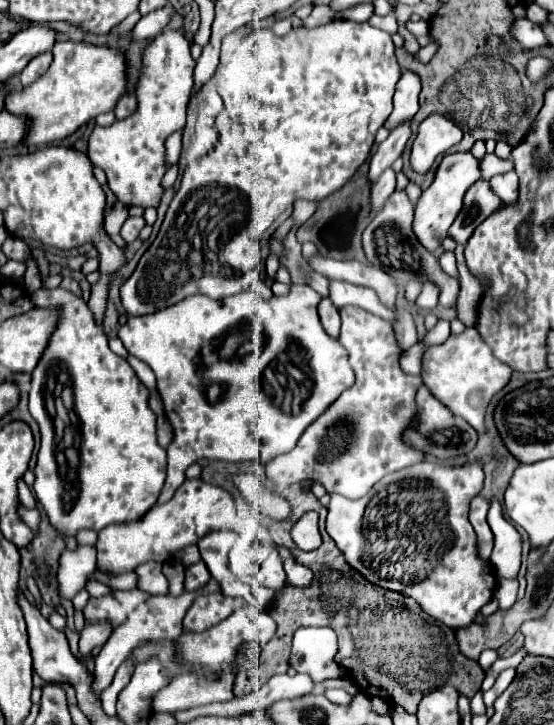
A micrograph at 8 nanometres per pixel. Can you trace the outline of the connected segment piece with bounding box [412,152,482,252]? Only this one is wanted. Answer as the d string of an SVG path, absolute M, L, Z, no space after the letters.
M472 152L444 154L444 158L436 170L434 182L430 184L428 190L422 192L422 196L416 204L416 214L414 214L414 222L412 222L412 230L426 250L434 252L442 244L442 240L448 236L448 228L456 220L456 216L462 208L462 200L464 200L466 190L478 180L482 180L480 160L474 158Z

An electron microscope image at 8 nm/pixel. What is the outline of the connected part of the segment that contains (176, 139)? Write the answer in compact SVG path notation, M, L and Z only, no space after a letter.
M176 130L176 132L166 140L166 160L168 160L168 166L174 164L174 162L178 162L180 152L182 152L182 130Z

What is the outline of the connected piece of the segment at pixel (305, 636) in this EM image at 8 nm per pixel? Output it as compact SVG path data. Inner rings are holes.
M298 628L290 664L296 672L316 676L316 684L330 678L342 678L346 676L346 670L334 662L336 650L336 632L332 628Z

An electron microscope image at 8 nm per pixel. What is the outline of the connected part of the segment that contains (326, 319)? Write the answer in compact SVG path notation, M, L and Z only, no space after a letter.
M324 298L320 302L320 318L322 318L322 326L324 326L326 334L332 336L332 338L338 338L338 334L340 334L340 314L328 298Z

